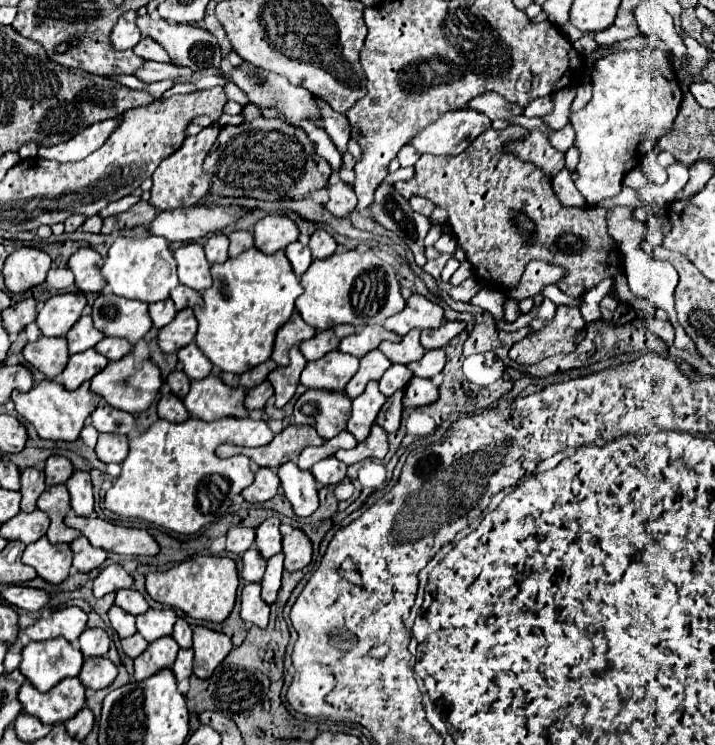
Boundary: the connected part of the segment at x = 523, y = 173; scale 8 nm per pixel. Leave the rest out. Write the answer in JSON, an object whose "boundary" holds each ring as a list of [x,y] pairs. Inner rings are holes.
{"boundary":[[[517,124],[505,130],[481,132],[465,152],[457,156],[433,156],[423,154],[415,164],[415,176],[405,182],[397,182],[395,190],[405,196],[423,196],[449,212],[447,222],[463,246],[467,260],[473,266],[473,274],[483,284],[497,284],[499,288],[513,288],[521,278],[525,266],[531,260],[547,260],[567,270],[559,290],[571,298],[579,298],[601,280],[613,278],[623,296],[615,296],[619,304],[627,304],[637,296],[627,288],[621,254],[615,242],[605,230],[605,208],[565,208],[557,202],[551,182],[545,180],[533,168],[515,154],[505,152],[505,146],[513,140],[525,138],[529,130]],[[515,216],[527,216],[535,228],[533,236],[523,238]]]}

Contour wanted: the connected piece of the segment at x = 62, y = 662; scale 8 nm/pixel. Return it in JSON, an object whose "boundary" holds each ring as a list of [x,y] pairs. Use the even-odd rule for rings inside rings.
{"boundary":[[[61,636],[45,642],[29,642],[21,658],[19,672],[41,692],[47,692],[67,676],[77,676],[83,666],[81,652]]]}

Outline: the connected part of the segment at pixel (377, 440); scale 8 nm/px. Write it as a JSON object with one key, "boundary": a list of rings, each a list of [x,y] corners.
{"boundary":[[[375,424],[375,426],[371,428],[371,434],[369,434],[367,440],[359,442],[353,450],[339,450],[339,452],[335,454],[335,458],[341,460],[341,462],[345,462],[345,464],[349,466],[349,464],[363,462],[363,460],[369,460],[369,458],[381,460],[381,458],[385,458],[387,450],[389,450],[387,432],[385,432],[381,426]]]}

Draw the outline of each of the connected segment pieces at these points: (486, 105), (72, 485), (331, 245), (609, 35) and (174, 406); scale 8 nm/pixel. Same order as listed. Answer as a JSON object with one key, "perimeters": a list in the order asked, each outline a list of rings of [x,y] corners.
{"perimeters":[[[[485,92],[473,100],[469,100],[467,108],[473,108],[485,116],[489,116],[491,120],[495,118],[513,118],[513,116],[519,116],[523,112],[521,106],[517,104],[509,104],[505,98],[501,98],[497,92]]],[[[75,472],[67,480],[67,490],[71,494],[71,508],[77,516],[93,514],[93,488],[89,472]]],[[[319,228],[319,230],[311,236],[311,240],[309,240],[309,248],[311,248],[311,252],[313,252],[313,258],[323,260],[323,258],[327,258],[327,256],[331,256],[331,254],[335,252],[337,242],[335,242],[333,236],[329,236],[323,228]]],[[[633,22],[633,24],[627,26],[627,28],[611,26],[611,28],[607,28],[603,34],[597,34],[595,40],[597,40],[599,46],[609,46],[609,44],[615,44],[615,42],[621,42],[621,40],[627,40],[627,38],[633,38],[633,36],[637,36],[637,34],[641,34],[641,32],[639,32],[637,24]]],[[[163,392],[159,404],[157,404],[157,414],[159,418],[163,420],[169,420],[169,422],[185,422],[191,414],[187,412],[187,408],[183,406],[183,400],[173,396],[171,392]]]]}

